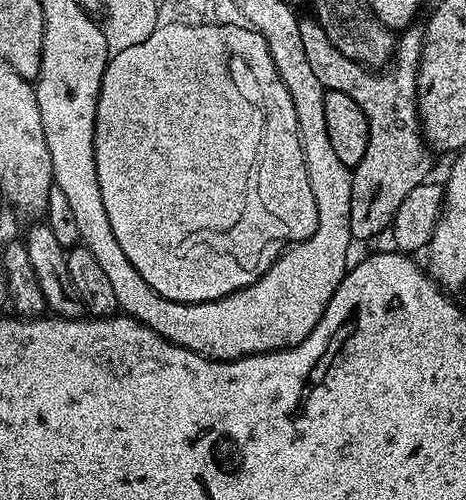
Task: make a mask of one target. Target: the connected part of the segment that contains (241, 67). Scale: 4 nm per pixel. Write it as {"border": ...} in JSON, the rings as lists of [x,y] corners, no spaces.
{"border":[[[160,29],[152,41],[128,49],[112,61],[104,92],[96,104],[96,134],[94,159],[98,171],[98,191],[102,191],[102,204],[110,218],[110,231],[118,239],[126,259],[146,279],[158,295],[171,301],[217,301],[239,289],[250,287],[284,252],[289,243],[304,241],[318,227],[318,207],[310,179],[306,175],[304,152],[298,131],[298,115],[286,83],[278,75],[274,61],[268,61],[266,39],[252,37],[244,29]]]}

